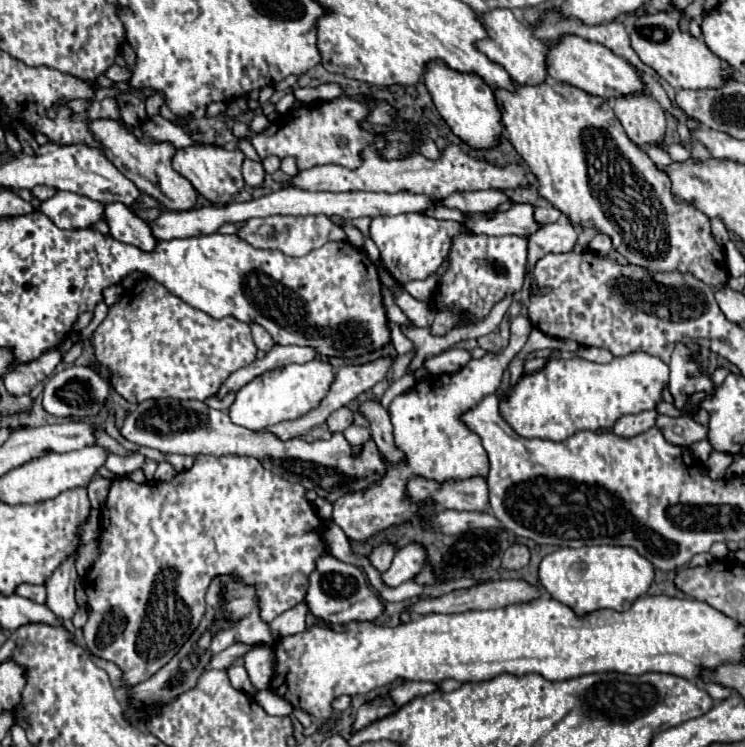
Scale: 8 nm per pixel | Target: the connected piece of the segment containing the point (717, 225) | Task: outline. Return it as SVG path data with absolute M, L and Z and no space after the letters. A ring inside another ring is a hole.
M721 220L711 222L711 236L715 236L715 240L719 240L719 244L723 244L723 248L725 248L725 244L729 240L729 234L727 234L727 228L723 226Z

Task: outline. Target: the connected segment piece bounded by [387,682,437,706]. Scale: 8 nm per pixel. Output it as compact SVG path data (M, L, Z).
M405 682L405 684L397 686L395 690L391 690L387 694L393 698L393 702L397 706L403 706L409 700L413 700L415 696L425 696L425 694L429 694L433 690L437 690L437 686L431 684L431 682Z

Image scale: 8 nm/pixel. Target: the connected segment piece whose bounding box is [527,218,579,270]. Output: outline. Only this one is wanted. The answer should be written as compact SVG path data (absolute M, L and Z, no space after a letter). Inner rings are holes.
M559 218L557 222L539 228L535 234L527 236L529 240L529 266L531 270L539 258L549 252L571 252L577 244L579 232L567 218Z

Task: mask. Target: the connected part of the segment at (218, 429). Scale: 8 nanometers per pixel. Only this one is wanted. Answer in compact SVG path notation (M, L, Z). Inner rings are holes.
M163 398L139 402L137 408L127 416L121 434L133 444L149 446L165 454L175 452L189 456L251 456L257 458L269 472L275 472L285 480L303 484L305 490L315 490L319 498L325 498L331 504L339 500L339 496L371 488L371 484L377 484L383 478L383 472L387 472L385 460L373 440L363 444L357 456L353 456L353 448L341 432L335 432L329 440L315 440L311 444L303 438L279 440L273 432L237 426L231 422L227 412L213 410L199 400Z

